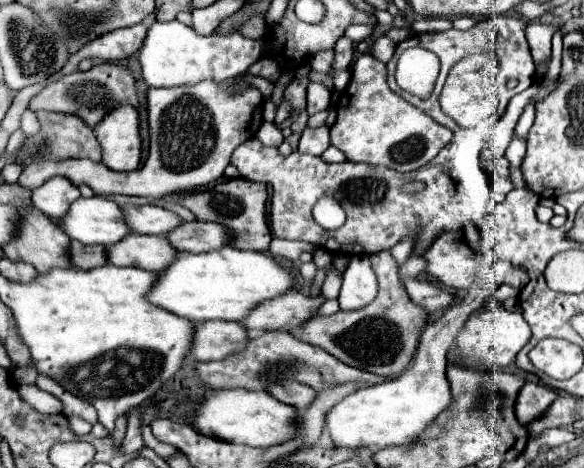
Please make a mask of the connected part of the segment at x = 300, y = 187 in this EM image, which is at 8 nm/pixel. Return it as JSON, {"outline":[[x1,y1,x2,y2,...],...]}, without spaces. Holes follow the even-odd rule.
{"outline":[[256,137,242,143,232,155,232,165,240,171,240,177,272,183,270,223,274,237,300,239,312,245,320,245,330,253,342,253,346,257,372,255,384,249,392,249,410,231,418,231,414,247,424,251,424,247,428,247,436,235,460,229,462,223,454,205,456,185,444,163,446,155,440,155,440,159,432,159,428,165,412,173,398,173,386,167,372,167,352,161,330,165,320,157,302,155,298,151,282,157,278,149,264,147],[406,181,424,181,426,189,416,195,404,195,400,193,400,185],[324,195,334,195,346,211,346,223,336,231,322,229,312,217,312,207]]}

